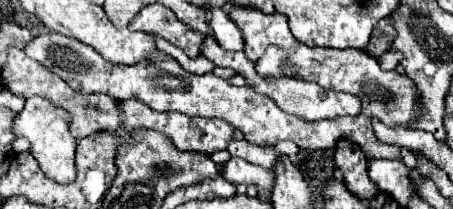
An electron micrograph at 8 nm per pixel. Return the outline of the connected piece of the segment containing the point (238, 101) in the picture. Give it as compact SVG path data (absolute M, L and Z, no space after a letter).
M47 33L35 37L25 53L39 61L43 67L59 75L73 91L79 93L105 93L117 101L137 99L151 107L153 111L177 111L187 117L215 117L223 119L245 135L245 141L253 145L277 145L279 141L293 141L299 149L323 151L335 147L339 139L351 139L361 147L367 159L399 159L401 151L397 145L381 143L371 127L371 119L367 115L357 117L337 117L337 119L321 119L321 121L305 121L297 115L289 115L281 111L273 99L255 93L251 87L231 87L225 79L205 73L193 75L187 73L173 57L155 53L151 59L143 59L135 65L115 65L105 61L93 47L71 39L61 33Z

